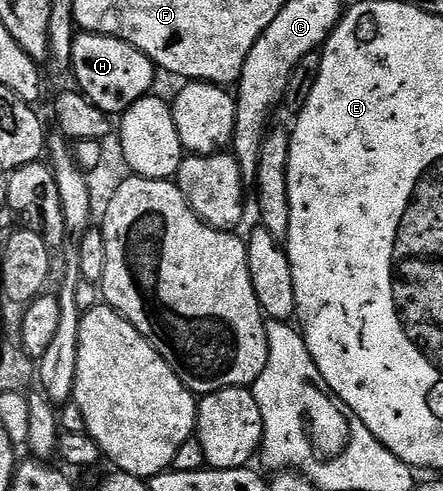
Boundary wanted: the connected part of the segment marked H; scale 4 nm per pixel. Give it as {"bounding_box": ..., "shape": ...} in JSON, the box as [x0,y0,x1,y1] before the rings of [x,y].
{"bounding_box":[70,33,158,116],"shape":[[[77,33],[72,45],[70,74],[76,77],[79,93],[109,116],[123,115],[138,99],[145,97],[158,75],[157,67],[138,48],[105,34]]]}

